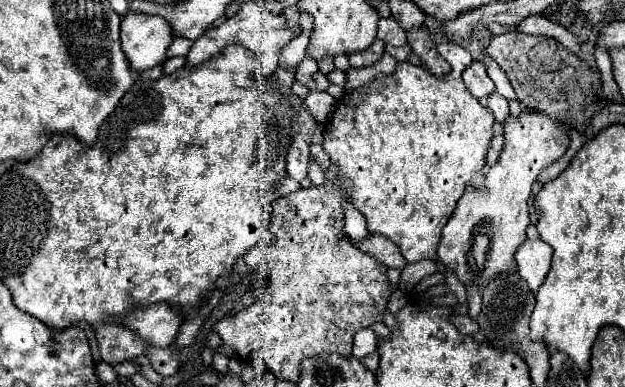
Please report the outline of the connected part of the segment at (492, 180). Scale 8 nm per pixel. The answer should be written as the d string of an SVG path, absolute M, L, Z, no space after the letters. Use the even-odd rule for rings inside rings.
M522 110L518 116L508 116L504 122L504 148L494 166L484 176L482 188L468 186L464 196L458 200L456 210L442 230L442 240L438 244L438 258L454 270L462 284L476 284L482 288L490 276L508 272L514 268L514 254L518 246L526 240L528 220L528 198L532 184L542 168L558 160L568 144L572 128L546 112ZM482 240L488 246L484 252L474 254L476 242Z

